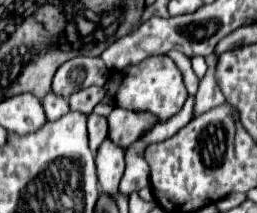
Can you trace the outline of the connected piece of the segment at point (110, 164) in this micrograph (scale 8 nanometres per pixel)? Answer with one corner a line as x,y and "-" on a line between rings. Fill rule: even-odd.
104,140
96,154
98,180
102,186
102,194
118,194
118,182
124,174
124,154
122,148

